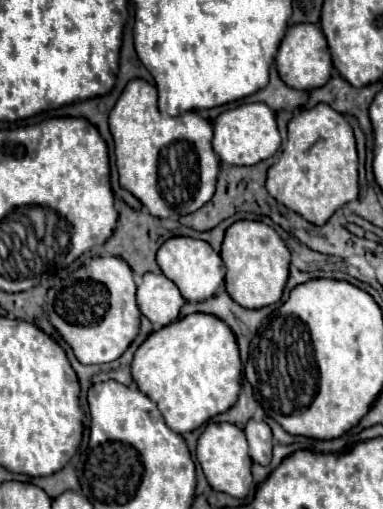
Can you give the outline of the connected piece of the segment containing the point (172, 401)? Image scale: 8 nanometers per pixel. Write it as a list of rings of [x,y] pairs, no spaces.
[[[194,313],[188,315],[156,333],[152,333],[134,353],[132,361],[132,377],[134,383],[142,393],[146,393],[160,409],[160,413],[166,419],[166,425],[184,435],[188,431],[198,429],[218,413],[228,411],[240,393],[240,375],[242,375],[242,363],[240,363],[240,353],[238,353],[238,343],[230,327],[222,323],[222,319],[214,315],[204,315],[204,313]]]

